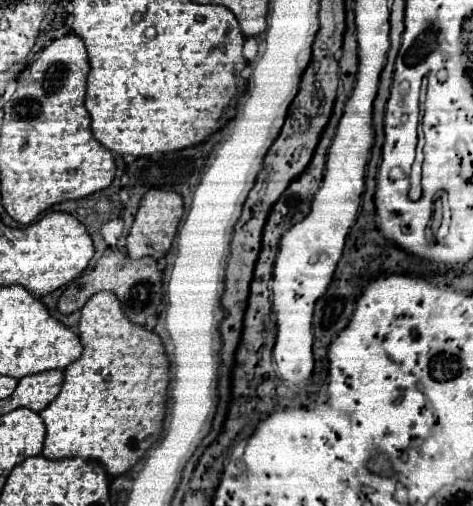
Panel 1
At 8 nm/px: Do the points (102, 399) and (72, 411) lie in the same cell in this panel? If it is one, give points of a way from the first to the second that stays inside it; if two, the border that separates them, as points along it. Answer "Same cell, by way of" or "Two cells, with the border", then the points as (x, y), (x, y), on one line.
Same cell, by way of (78, 416)

